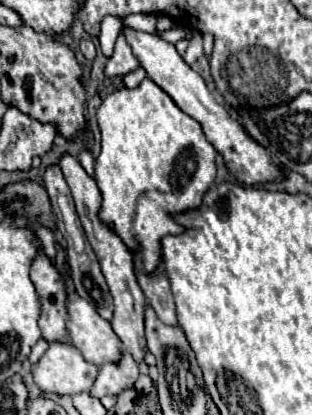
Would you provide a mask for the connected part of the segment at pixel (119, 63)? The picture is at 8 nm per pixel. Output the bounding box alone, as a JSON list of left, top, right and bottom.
[106,35,138,77]

